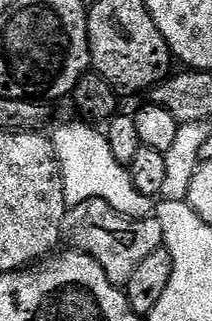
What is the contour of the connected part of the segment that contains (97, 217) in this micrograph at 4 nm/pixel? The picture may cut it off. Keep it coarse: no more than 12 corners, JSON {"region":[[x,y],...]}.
{"region":[[100,198],[69,207],[62,236],[113,286],[163,249],[157,217]]}

